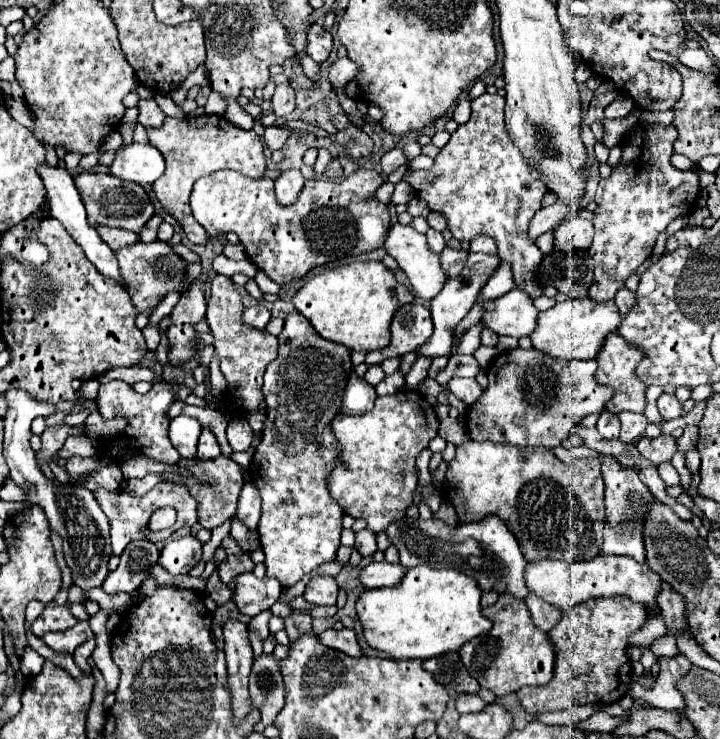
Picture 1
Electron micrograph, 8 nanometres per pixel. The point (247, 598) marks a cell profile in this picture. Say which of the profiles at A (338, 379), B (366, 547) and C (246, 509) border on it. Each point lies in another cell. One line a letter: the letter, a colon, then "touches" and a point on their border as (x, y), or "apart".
A: touches (276, 578)
B: apart
C: apart

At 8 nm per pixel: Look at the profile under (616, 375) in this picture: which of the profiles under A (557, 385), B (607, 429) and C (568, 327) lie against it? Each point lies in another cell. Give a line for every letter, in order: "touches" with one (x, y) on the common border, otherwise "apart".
A: touches (602, 383)
B: touches (611, 411)
C: touches (603, 343)

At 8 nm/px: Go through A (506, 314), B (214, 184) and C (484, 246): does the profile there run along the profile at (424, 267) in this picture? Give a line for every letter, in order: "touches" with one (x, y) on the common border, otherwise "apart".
A: apart
B: touches (386, 235)
C: apart

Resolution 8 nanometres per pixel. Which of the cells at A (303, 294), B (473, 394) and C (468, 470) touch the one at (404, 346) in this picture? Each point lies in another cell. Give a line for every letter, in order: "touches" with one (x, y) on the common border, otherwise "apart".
A: touches (390, 333)
B: apart
C: apart

